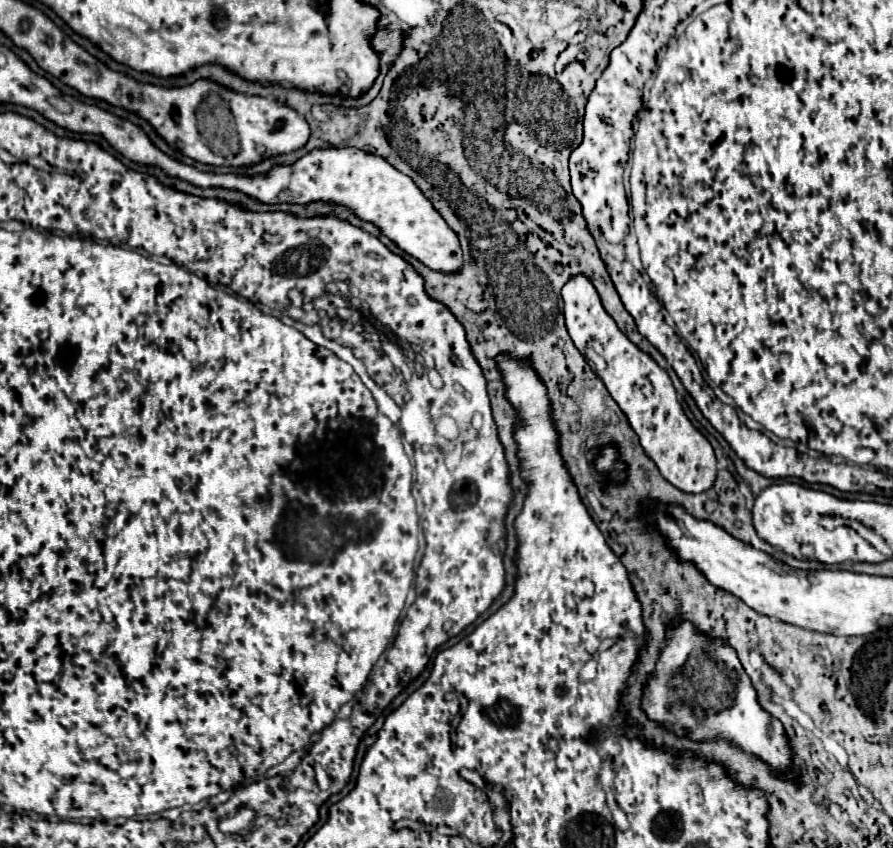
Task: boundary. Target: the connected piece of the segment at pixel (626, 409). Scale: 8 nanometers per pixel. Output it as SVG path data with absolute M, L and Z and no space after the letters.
M578 276L566 282L562 288L562 300L566 328L572 342L581 353L584 353L585 347L594 348L606 360L606 370L600 378L620 410L626 414L646 456L654 460L660 474L678 490L688 494L708 492L716 482L716 456L710 442L686 418L680 402L676 400L670 376L652 360L650 354L642 352L618 330L616 322L602 308L590 280Z

